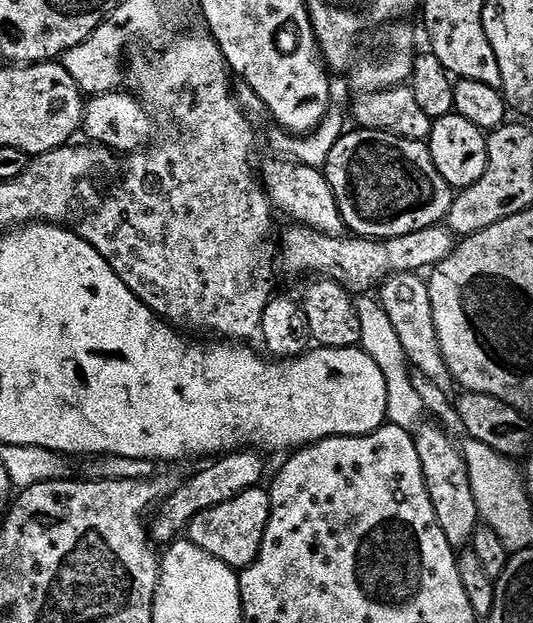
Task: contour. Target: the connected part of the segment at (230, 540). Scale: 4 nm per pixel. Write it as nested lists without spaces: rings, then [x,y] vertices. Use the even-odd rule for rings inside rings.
[[[268,480],[266,483],[242,491],[230,501],[195,513],[191,517],[189,528],[187,525],[186,534],[188,530],[188,535],[186,536],[194,545],[202,548],[214,558],[218,558],[219,561],[224,562],[237,572],[246,568],[254,568],[264,554],[264,544],[268,544],[268,528],[272,528],[272,512],[276,512],[276,482]]]

